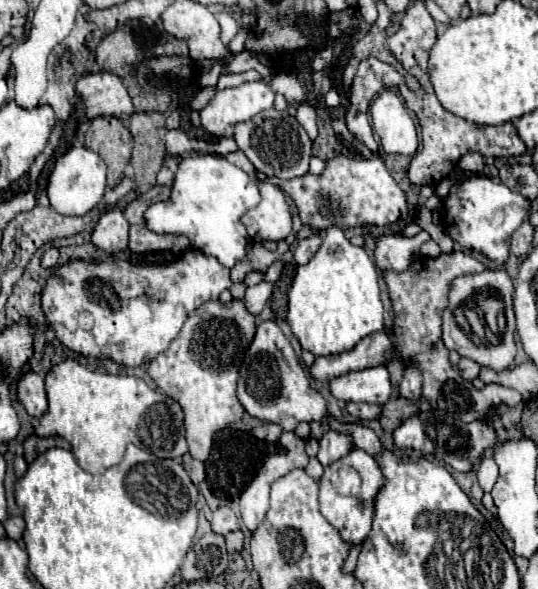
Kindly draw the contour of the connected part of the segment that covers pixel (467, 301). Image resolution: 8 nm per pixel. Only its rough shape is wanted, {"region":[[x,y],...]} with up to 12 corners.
{"region":[[506,270],[452,280],[444,346],[494,372],[516,356]]}

